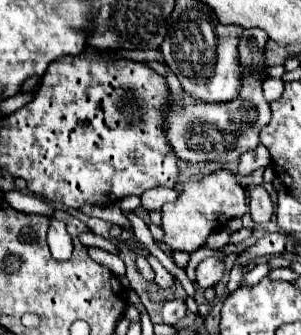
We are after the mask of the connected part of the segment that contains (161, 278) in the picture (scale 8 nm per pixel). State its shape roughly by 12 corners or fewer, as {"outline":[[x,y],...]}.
{"outline":[[147,255],[155,271],[155,283],[163,289],[173,287],[173,275],[153,255]]}

